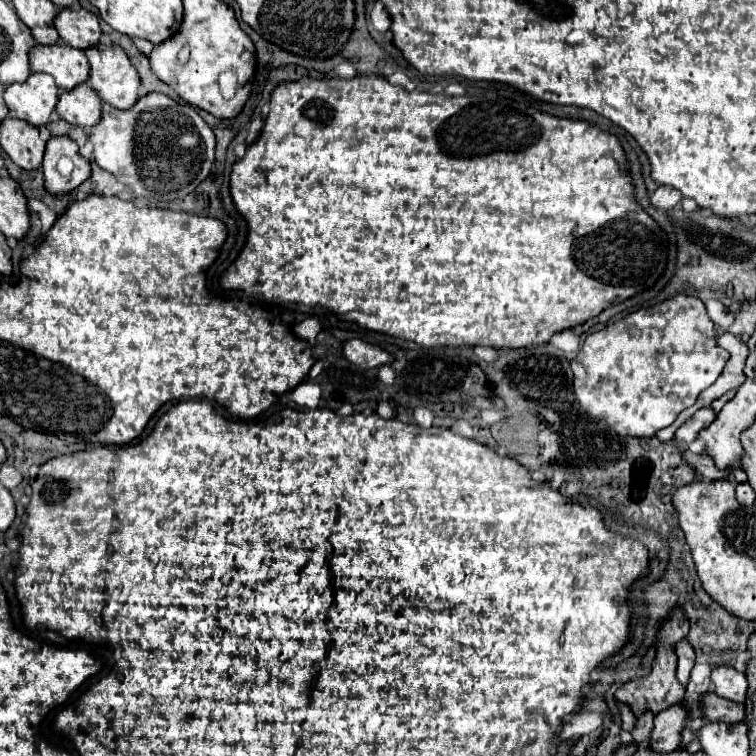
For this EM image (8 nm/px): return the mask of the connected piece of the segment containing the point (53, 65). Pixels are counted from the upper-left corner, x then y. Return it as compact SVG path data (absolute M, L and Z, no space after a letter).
M64 43L36 45L30 51L30 65L36 73L52 75L56 85L64 91L78 87L90 75L90 65L84 51Z

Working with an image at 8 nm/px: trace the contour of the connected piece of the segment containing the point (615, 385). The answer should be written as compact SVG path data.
M676 295L660 305L630 313L616 325L608 325L586 337L582 351L572 361L574 393L584 413L606 421L616 433L632 437L652 437L658 429L674 423L674 419L708 389L722 373L728 353L716 345L714 323L700 299Z

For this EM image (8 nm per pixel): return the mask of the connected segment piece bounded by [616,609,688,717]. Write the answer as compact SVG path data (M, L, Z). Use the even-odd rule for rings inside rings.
M674 609L670 621L662 623L662 631L660 631L660 639L658 639L658 653L652 665L652 673L646 679L638 679L638 681L630 681L626 685L622 685L622 691L616 691L616 699L620 703L626 703L632 713L636 717L640 717L644 711L652 711L654 715L658 715L660 711L668 709L674 703L680 703L684 699L686 687L678 683L676 679L676 655L674 655L674 643L678 643L680 639L684 639L688 635L688 621L686 617L682 617L682 609Z

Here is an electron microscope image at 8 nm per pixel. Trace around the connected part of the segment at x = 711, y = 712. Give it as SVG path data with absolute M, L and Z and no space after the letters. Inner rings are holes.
M706 693L704 699L704 713L708 721L724 721L724 723L740 723L746 717L744 703L736 703L724 697L716 697L716 693Z

